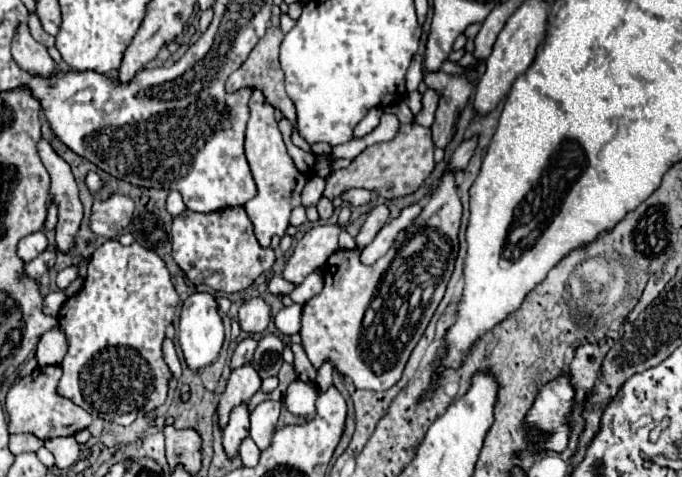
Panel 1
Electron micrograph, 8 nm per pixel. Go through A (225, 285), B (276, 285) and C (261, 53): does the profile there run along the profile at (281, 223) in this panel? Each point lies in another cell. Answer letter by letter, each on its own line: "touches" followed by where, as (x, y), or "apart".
A: touches (253, 228)
B: apart
C: touches (264, 97)

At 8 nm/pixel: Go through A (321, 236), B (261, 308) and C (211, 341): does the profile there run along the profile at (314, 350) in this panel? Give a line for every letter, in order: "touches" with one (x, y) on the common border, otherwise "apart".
A: touches (327, 259)
B: apart
C: apart

